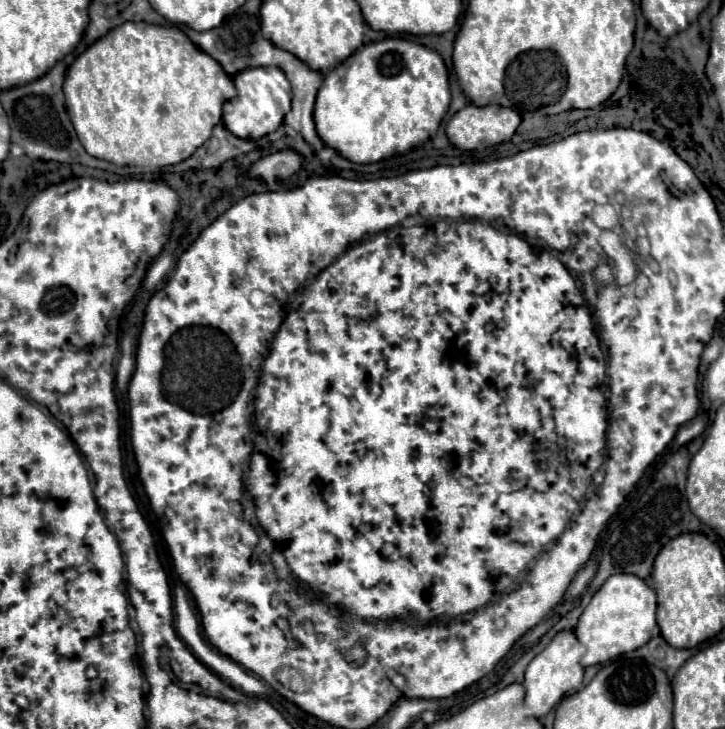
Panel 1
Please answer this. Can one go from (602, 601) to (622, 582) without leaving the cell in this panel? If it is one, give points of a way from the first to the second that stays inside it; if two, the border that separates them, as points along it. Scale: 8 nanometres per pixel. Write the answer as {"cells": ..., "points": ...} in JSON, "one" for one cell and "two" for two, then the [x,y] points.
{"cells":"one","points":[[609,588]]}

